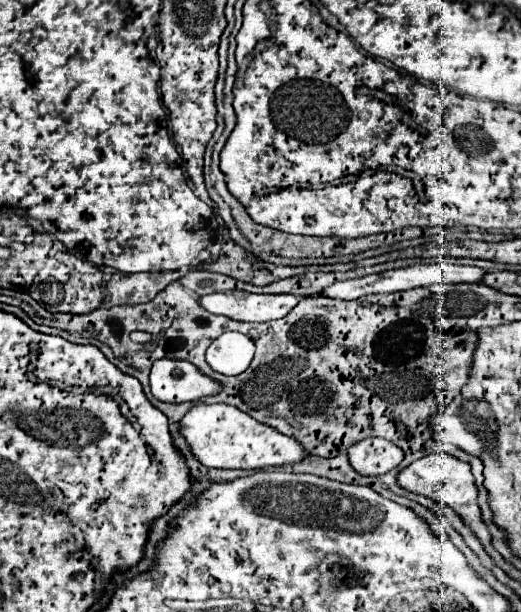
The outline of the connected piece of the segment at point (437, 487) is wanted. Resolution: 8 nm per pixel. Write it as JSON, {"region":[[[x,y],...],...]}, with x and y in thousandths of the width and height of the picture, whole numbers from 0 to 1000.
{"region":[[[825,740],[818,747],[795,753],[779,766],[772,766],[764,776],[764,789],[783,802],[818,809],[825,815],[837,815],[837,819],[868,828],[891,851],[902,851],[902,861],[910,861],[910,871],[925,881],[925,891],[933,894],[933,900],[937,904],[948,900],[944,881],[937,877],[940,874],[937,858],[925,851],[925,835],[917,825],[917,799],[914,799],[914,786],[906,779],[906,770],[902,770],[902,757],[883,753],[883,750],[856,743],[856,740]]]}

